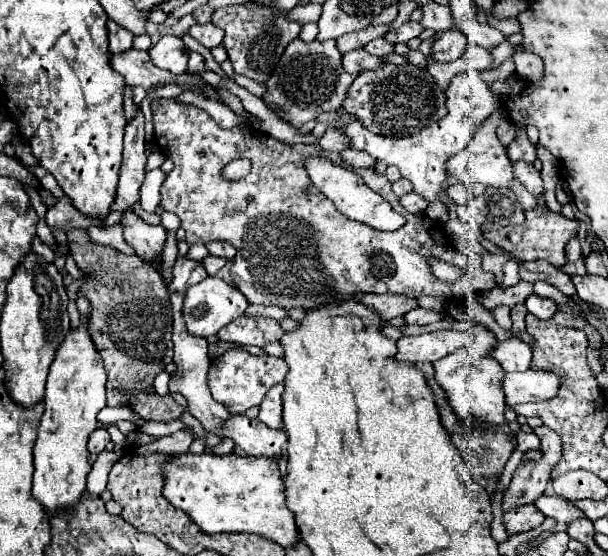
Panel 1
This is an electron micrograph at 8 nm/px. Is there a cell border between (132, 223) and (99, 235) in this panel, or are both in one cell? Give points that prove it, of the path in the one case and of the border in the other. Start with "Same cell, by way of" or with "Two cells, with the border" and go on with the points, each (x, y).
Two cells, with the border (119, 222), (121, 223), (123, 228), (123, 237), (125, 238), (125, 241), (127, 241), (127, 243), (131, 245), (133, 249), (135, 249), (135, 254)

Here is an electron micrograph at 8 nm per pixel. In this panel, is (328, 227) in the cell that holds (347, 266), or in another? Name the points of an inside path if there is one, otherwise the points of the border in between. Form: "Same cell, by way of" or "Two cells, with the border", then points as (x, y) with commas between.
Same cell, by way of (348, 241)

